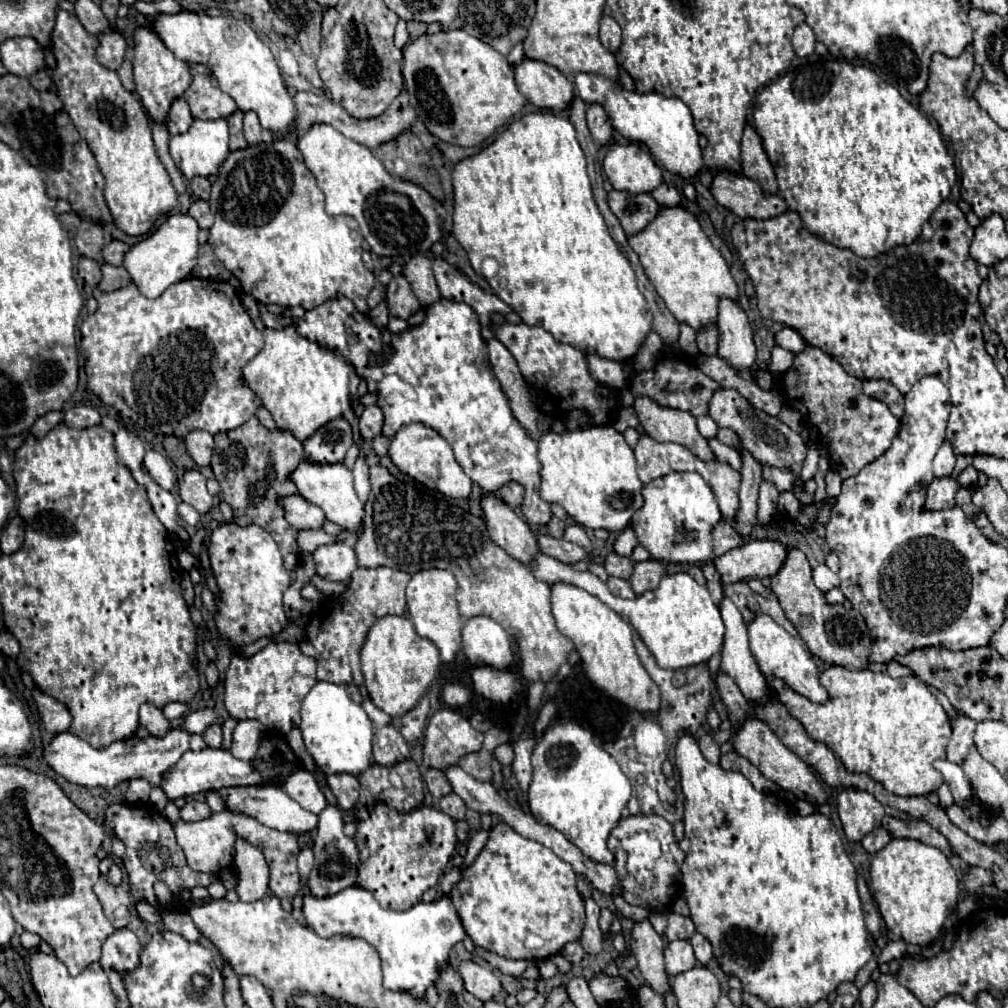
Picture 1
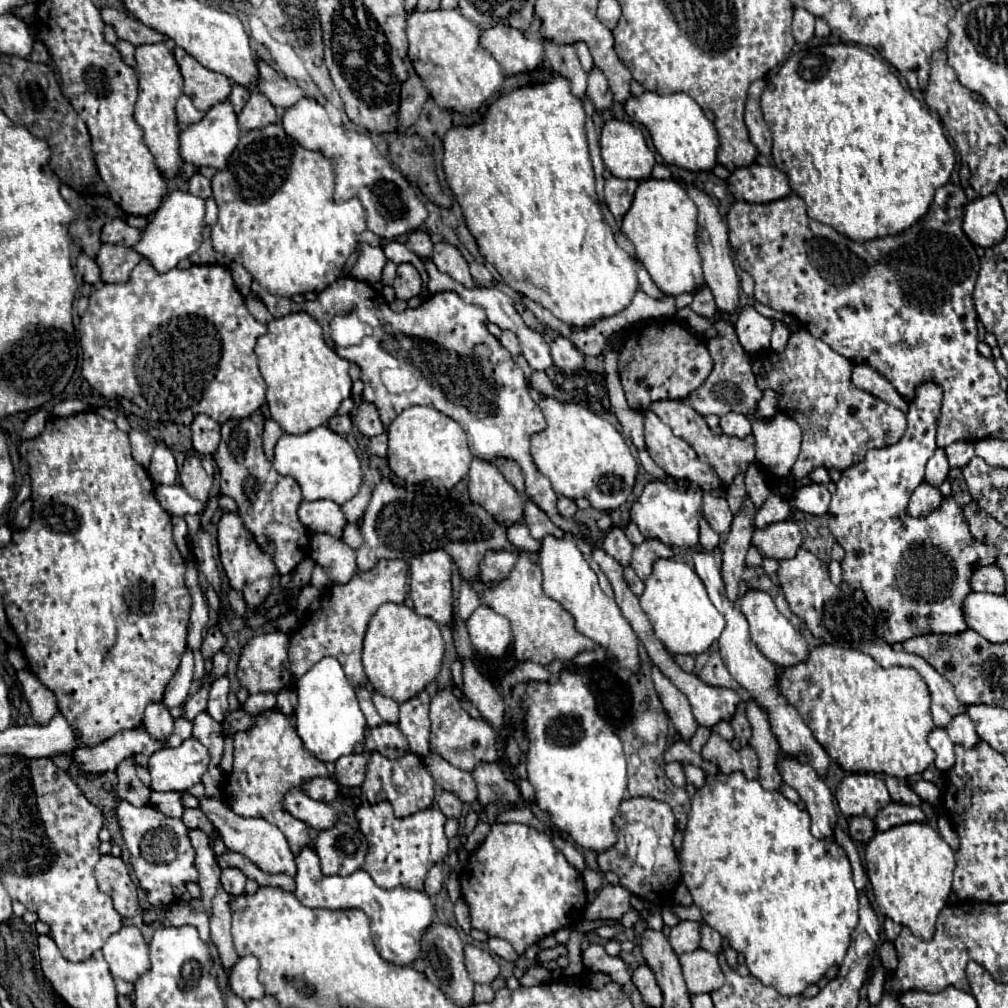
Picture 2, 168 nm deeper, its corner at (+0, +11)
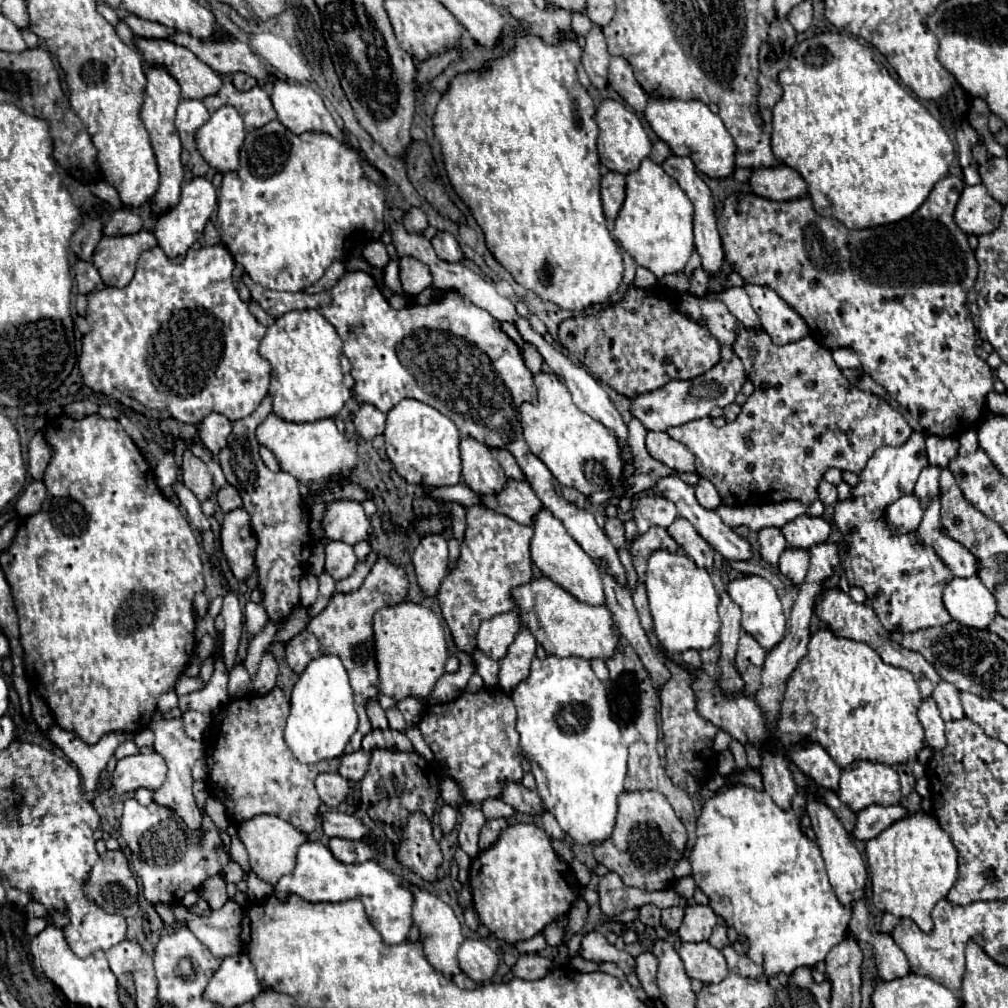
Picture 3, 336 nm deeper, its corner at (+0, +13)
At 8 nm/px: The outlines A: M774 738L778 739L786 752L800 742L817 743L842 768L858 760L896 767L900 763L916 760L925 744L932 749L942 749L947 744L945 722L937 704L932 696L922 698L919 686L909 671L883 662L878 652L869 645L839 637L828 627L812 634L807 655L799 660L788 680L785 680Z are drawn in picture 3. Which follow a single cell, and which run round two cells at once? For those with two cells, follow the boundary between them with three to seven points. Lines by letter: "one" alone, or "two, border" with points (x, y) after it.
A: two, border (922, 698), (917, 705), (916, 714), (922, 726), (925, 743)

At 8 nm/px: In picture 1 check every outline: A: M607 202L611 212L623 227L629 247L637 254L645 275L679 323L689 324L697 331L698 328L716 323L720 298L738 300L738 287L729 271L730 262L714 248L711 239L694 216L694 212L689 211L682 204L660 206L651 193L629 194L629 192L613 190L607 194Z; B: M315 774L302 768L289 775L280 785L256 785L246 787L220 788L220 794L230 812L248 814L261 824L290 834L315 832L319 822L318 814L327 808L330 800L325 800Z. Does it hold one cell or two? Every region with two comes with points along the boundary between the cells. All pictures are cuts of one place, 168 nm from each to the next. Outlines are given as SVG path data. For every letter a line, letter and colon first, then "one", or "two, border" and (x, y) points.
A: two, border (660, 206), (656, 214), (639, 231), (627, 236)
B: two, border (279, 785), (304, 809), (312, 811), (317, 815)

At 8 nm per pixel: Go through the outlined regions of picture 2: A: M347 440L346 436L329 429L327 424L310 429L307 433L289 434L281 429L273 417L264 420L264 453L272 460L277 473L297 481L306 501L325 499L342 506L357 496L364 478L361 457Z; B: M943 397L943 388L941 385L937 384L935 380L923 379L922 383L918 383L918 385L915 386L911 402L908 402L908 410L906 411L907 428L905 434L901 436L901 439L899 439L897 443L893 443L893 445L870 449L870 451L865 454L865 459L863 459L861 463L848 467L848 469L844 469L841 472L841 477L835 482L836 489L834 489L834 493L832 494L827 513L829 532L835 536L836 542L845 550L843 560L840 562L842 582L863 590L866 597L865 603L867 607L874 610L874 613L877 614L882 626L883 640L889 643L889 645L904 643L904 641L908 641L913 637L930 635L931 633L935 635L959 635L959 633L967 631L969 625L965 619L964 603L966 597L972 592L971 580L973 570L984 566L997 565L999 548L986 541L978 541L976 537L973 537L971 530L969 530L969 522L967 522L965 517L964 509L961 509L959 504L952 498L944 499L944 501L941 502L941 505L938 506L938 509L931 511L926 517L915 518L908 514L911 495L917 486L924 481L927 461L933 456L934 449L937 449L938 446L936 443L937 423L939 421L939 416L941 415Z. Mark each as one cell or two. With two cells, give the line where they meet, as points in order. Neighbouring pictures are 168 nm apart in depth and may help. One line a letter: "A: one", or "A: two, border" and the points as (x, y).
A: two, border (284, 432), (274, 445), (272, 459)
B: one

